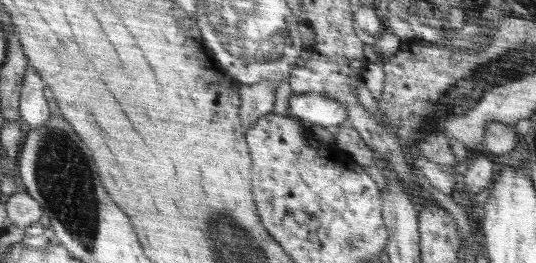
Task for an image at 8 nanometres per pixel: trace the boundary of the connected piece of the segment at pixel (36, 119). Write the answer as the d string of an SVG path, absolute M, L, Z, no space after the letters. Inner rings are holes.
M32 66L25 77L20 108L22 123L26 129L37 130L47 126L49 121L52 121L51 107L49 107L49 101L45 97L47 85L46 79L37 68Z

